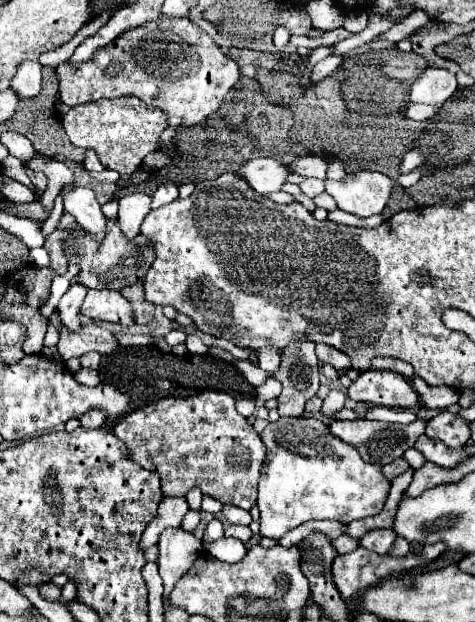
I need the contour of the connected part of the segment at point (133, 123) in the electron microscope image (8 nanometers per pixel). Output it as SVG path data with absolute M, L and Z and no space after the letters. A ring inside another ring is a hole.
M120 97L72 107L62 117L62 127L72 145L96 151L106 169L114 169L120 175L132 175L142 165L146 155L160 149L158 141L168 123L166 113L162 113L158 107L146 105L134 97Z

